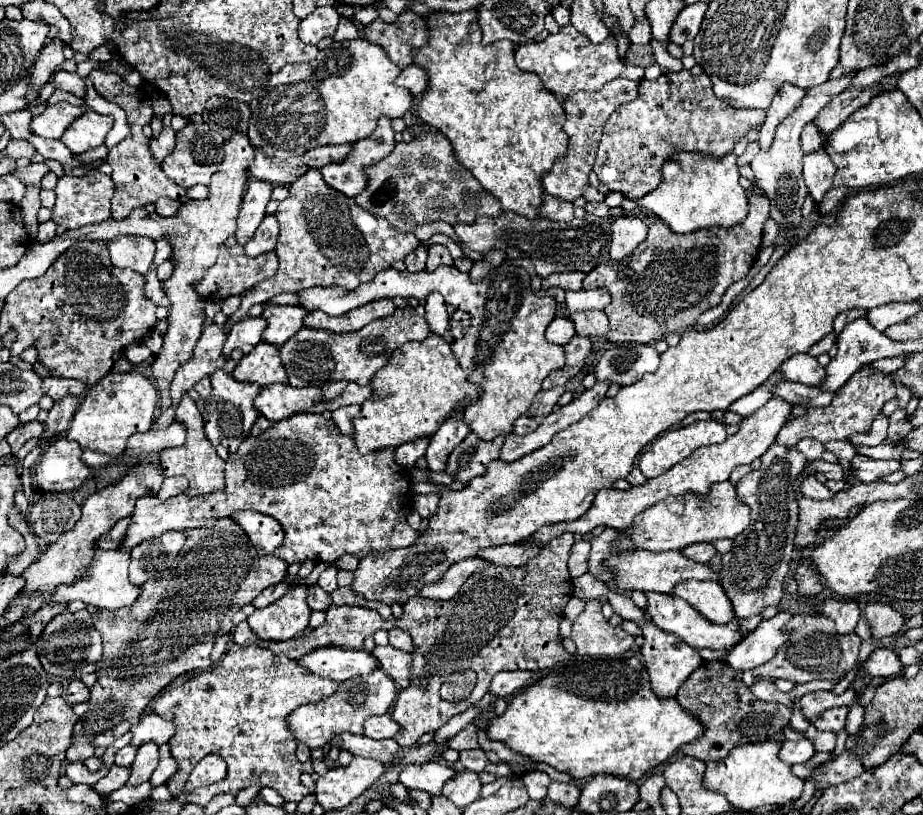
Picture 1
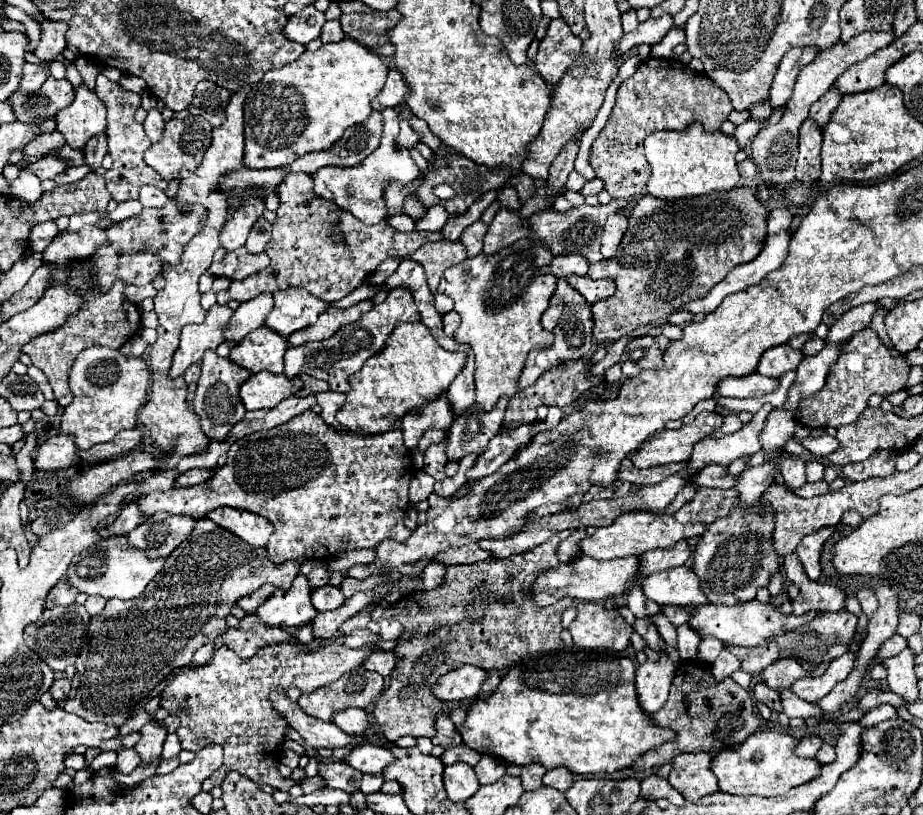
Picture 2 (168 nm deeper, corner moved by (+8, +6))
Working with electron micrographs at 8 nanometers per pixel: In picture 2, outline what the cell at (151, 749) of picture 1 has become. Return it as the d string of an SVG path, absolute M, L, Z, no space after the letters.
M145 723L141 727L141 739L135 745L143 763L149 763L161 755L163 743L167 739L167 727L163 723Z

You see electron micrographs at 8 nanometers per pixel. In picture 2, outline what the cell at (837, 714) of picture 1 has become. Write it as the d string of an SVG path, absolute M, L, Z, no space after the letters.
M777 689L777 693L781 697L781 705L783 705L783 711L785 711L787 717L807 719L807 717L823 715L823 711L817 705L807 703L807 701L801 701L795 693L791 693L791 689Z

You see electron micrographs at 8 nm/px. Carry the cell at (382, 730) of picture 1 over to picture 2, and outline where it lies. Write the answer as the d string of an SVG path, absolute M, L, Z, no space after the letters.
M343 709L343 711L335 711L333 719L331 719L343 733L347 735L355 735L355 733L363 733L369 727L369 717L367 711L363 709Z

